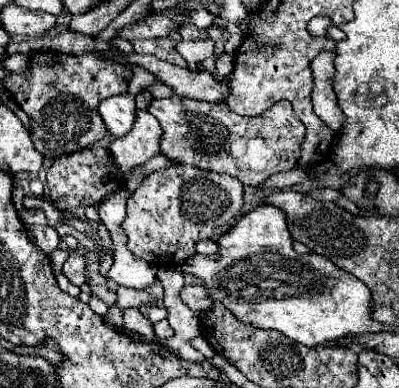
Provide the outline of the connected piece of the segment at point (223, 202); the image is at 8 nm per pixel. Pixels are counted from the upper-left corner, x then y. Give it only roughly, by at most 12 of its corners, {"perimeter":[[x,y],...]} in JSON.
{"perimeter":[[169,166],[127,200],[129,250],[157,268],[219,238],[237,178]]}

